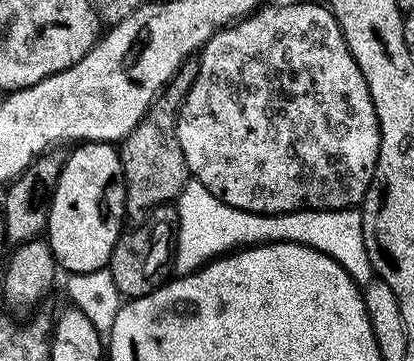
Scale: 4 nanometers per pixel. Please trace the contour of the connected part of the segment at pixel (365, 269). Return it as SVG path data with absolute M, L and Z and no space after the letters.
M189 180L178 199L180 224L176 232L174 270L177 275L195 274L200 267L235 251L269 242L297 242L330 256L358 284L371 282L374 271L366 252L359 209L290 210L278 214L255 214L218 200L200 182Z

